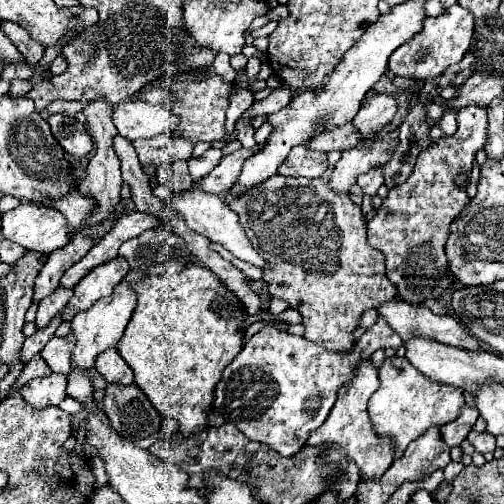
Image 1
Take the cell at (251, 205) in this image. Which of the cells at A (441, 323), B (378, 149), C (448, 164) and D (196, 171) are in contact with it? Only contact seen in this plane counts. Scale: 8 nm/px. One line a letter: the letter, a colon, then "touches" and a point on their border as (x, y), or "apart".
A: touches (386, 302)
B: touches (337, 189)
C: touches (384, 259)
D: apart

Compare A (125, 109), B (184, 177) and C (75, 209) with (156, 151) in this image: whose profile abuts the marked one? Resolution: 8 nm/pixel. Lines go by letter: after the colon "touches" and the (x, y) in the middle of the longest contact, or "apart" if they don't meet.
A: touches (153, 136)
B: touches (179, 160)
C: apart

